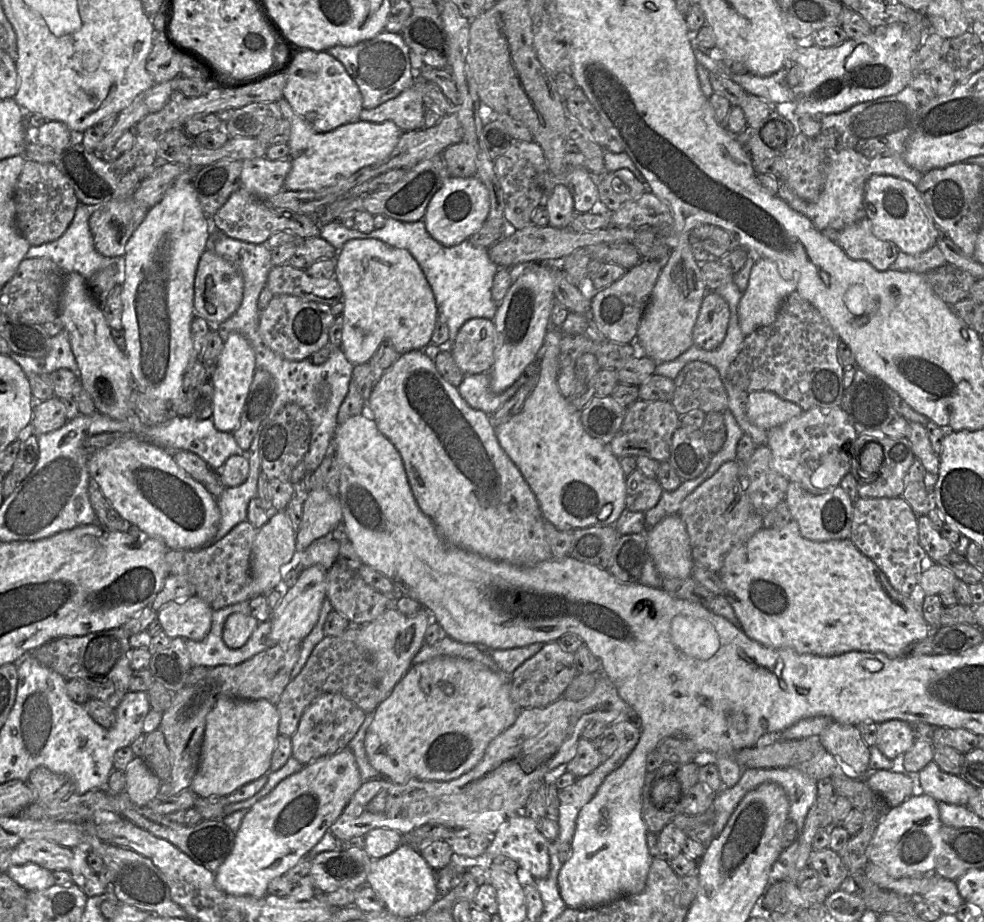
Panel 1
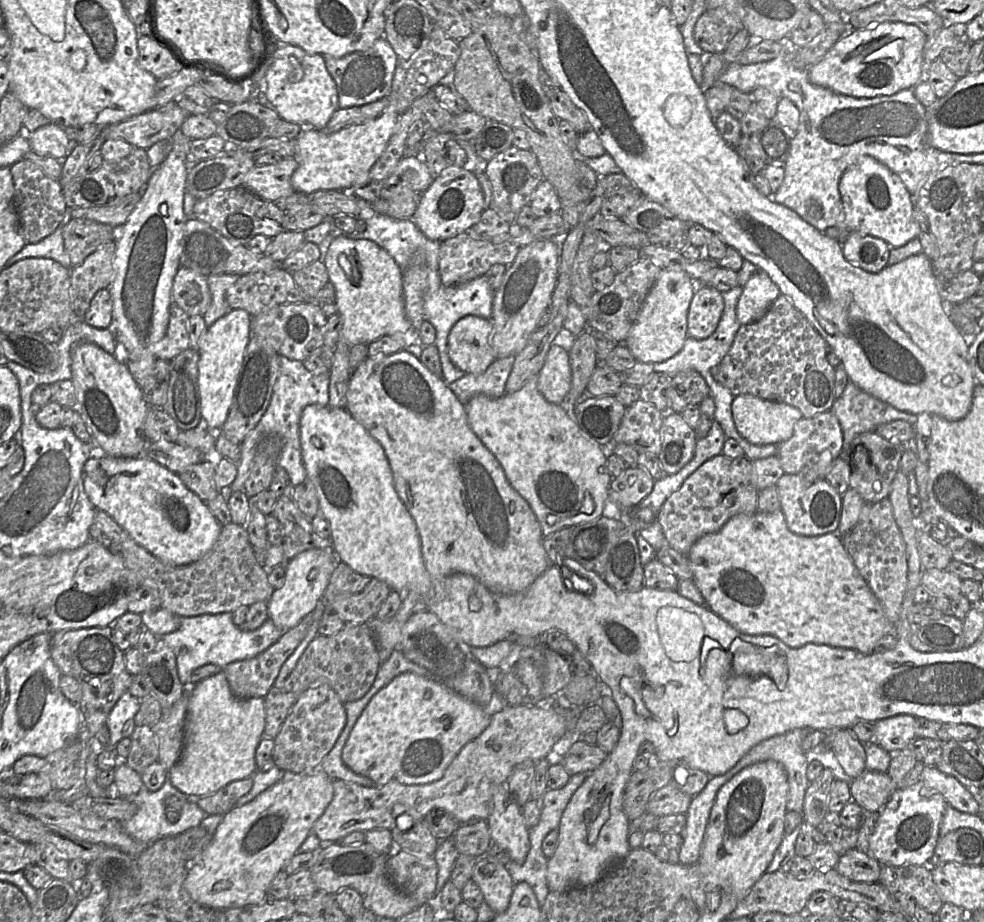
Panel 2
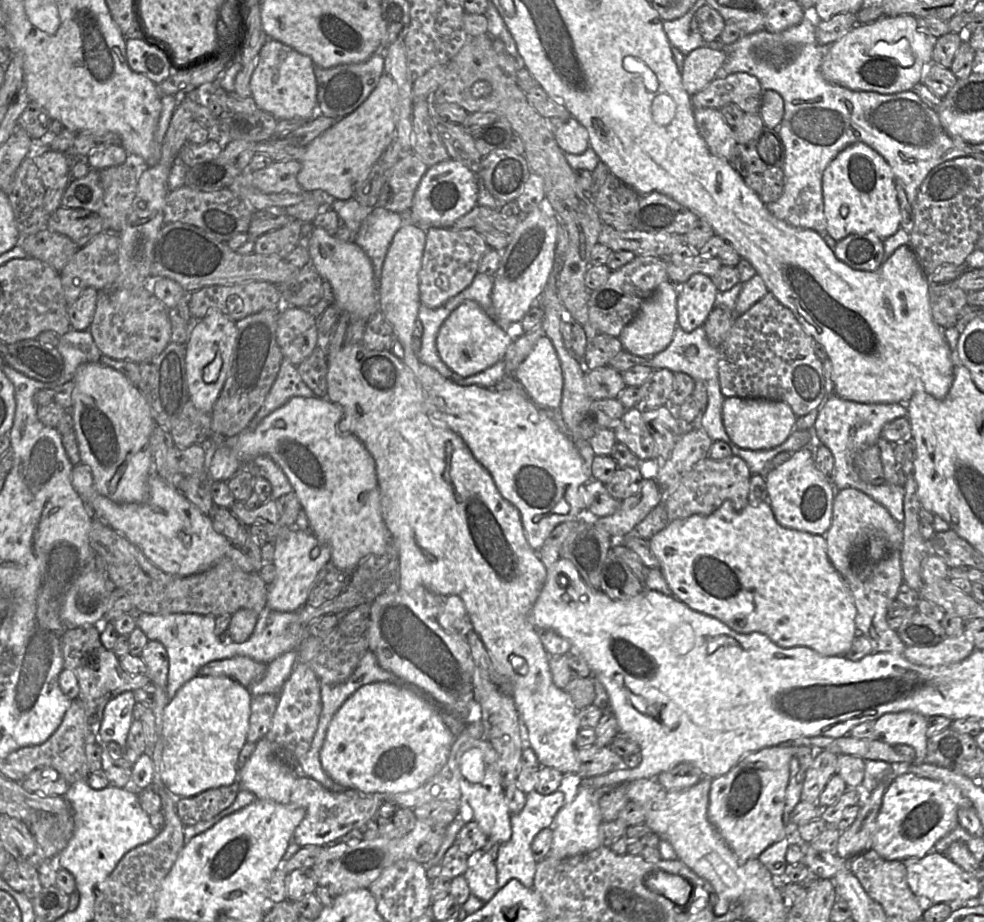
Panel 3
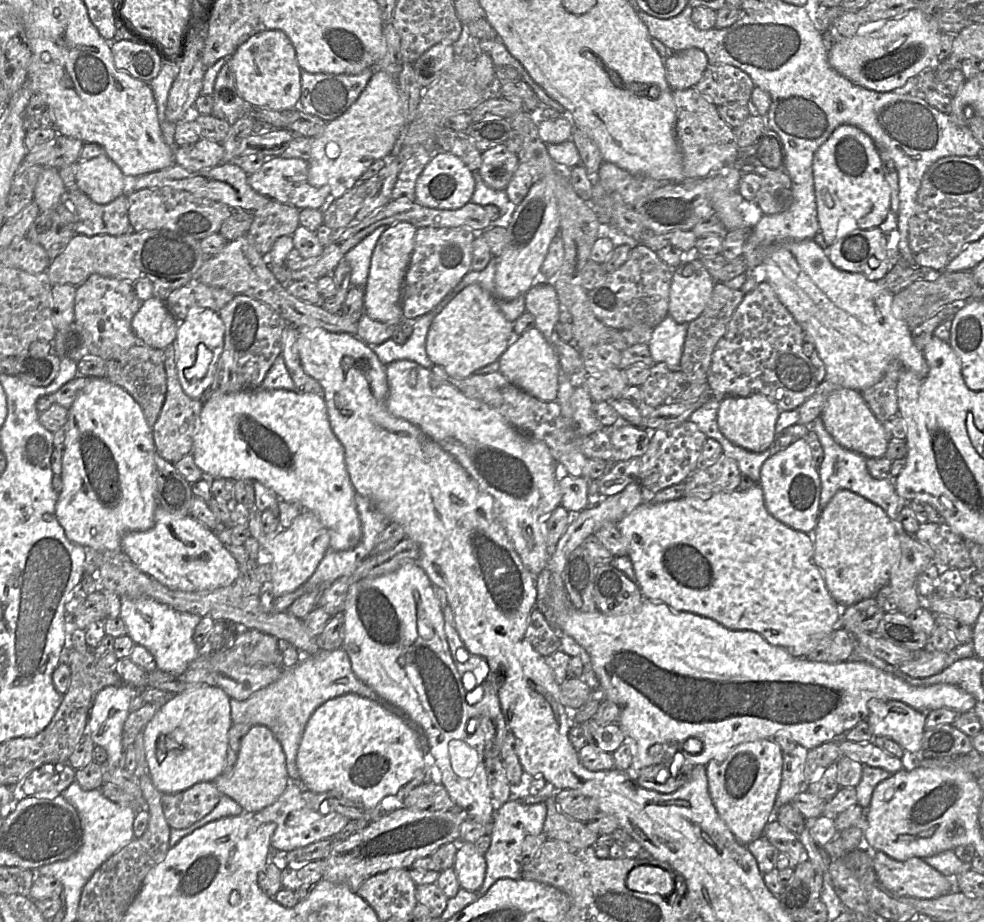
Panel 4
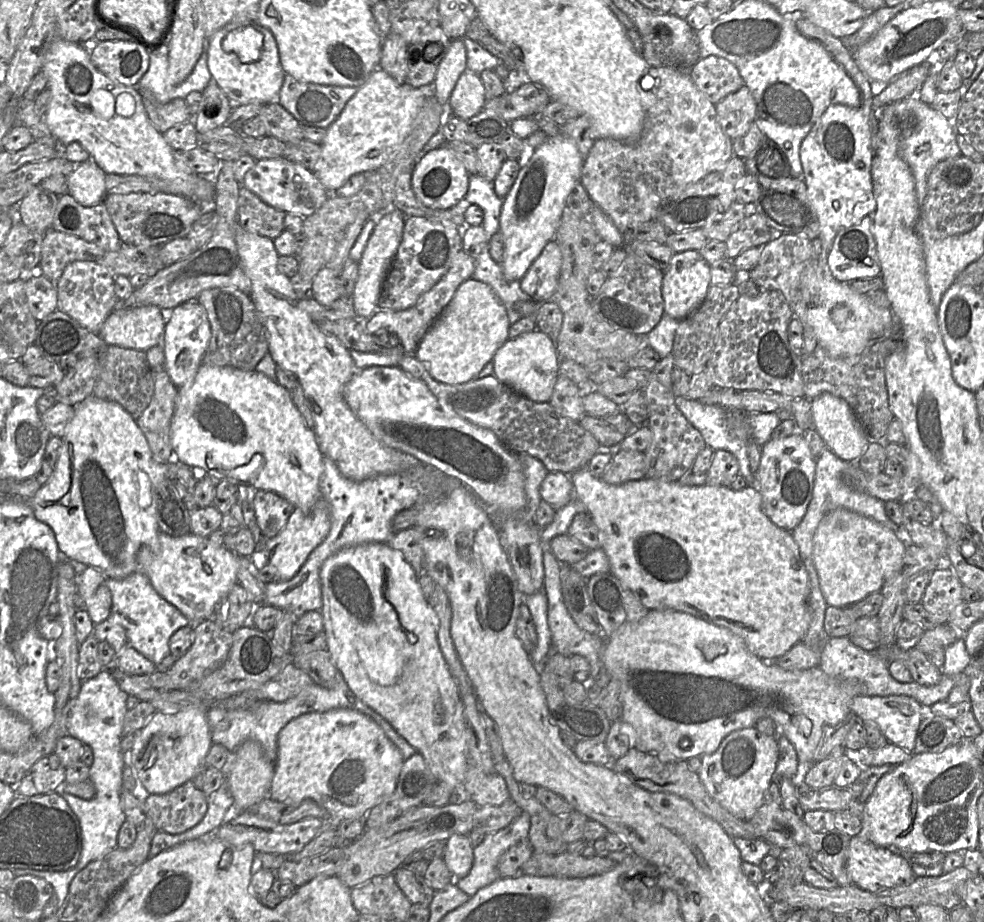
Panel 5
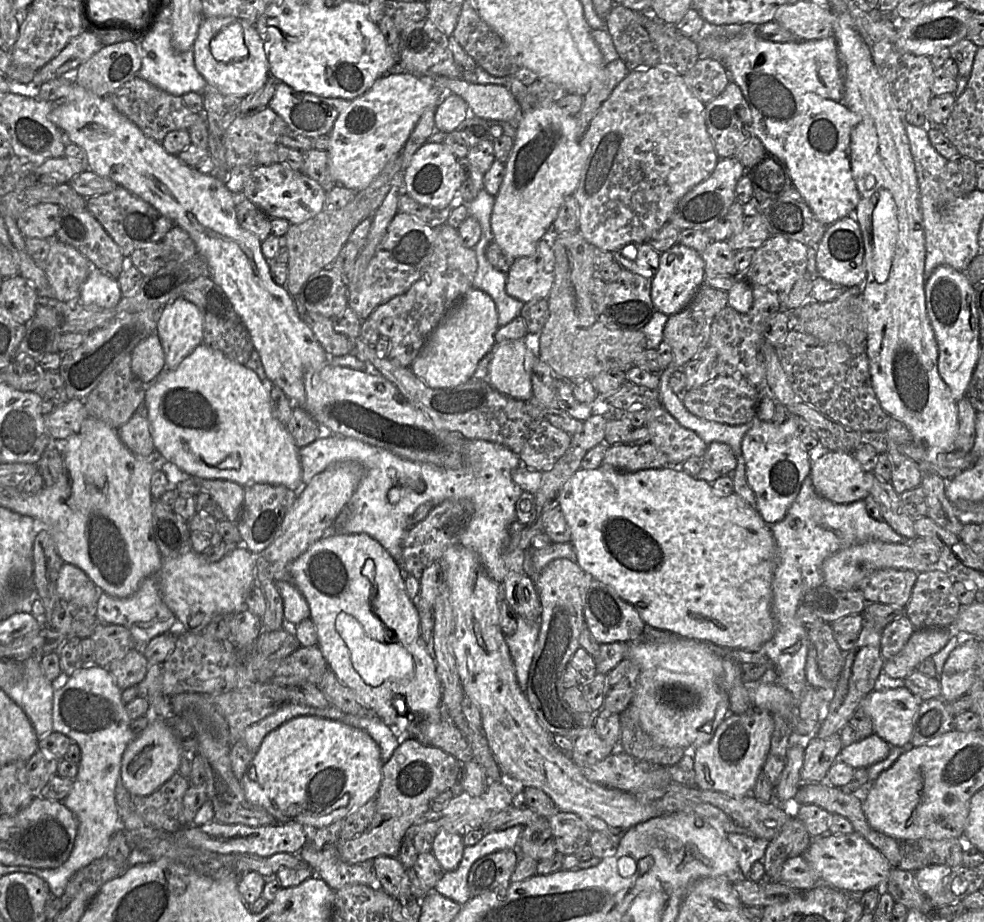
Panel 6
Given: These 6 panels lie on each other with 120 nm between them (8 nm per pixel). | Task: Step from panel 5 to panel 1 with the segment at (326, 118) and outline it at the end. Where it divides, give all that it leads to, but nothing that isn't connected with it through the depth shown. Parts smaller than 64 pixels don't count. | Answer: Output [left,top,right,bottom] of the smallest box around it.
[326,30,416,109]

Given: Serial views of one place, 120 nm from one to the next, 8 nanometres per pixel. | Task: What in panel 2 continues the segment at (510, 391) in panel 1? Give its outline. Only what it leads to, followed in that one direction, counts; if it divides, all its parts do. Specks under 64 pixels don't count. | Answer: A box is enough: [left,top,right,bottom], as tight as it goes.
[448,356,514,405]

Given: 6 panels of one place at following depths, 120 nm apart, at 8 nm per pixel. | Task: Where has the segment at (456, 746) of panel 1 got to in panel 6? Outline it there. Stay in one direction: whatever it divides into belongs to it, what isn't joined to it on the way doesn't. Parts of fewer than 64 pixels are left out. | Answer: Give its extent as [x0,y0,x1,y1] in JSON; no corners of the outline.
[241,716,383,832]

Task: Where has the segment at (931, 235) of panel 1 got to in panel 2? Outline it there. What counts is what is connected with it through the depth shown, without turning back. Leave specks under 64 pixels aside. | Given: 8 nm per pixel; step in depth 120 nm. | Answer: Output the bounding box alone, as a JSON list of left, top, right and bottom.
[839,157,919,247]

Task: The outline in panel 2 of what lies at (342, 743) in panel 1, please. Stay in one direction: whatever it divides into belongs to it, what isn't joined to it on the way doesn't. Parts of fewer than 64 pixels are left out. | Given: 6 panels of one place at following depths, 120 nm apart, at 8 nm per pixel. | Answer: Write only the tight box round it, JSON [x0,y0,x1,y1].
[273,684,346,774]

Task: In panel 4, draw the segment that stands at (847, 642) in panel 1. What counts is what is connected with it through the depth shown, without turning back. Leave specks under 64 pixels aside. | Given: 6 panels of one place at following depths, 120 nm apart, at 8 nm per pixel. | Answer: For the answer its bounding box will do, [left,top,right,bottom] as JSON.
[616,484,842,658]

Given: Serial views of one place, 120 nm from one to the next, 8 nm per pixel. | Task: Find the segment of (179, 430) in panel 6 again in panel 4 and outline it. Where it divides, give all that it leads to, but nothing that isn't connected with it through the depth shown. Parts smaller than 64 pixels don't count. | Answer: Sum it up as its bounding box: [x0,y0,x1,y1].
[191,388,362,551]

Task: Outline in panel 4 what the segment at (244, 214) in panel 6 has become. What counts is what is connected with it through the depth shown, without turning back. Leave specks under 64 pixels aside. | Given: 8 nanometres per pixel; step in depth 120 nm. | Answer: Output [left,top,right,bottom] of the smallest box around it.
[247,201,300,255]

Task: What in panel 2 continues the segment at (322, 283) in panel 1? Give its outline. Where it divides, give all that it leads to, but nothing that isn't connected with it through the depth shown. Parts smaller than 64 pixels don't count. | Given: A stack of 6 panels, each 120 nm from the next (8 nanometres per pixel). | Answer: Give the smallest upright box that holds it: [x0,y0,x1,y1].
[226,268,335,318]

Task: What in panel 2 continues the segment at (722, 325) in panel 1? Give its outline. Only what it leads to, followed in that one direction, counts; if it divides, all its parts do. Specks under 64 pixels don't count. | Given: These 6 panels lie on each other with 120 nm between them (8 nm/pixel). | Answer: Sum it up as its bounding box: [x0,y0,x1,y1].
[687,284,724,340]

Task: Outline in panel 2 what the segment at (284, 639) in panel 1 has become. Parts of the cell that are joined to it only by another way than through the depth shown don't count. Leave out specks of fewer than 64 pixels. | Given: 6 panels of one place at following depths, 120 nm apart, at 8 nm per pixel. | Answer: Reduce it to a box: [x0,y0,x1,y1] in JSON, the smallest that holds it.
[268,549,336,631]

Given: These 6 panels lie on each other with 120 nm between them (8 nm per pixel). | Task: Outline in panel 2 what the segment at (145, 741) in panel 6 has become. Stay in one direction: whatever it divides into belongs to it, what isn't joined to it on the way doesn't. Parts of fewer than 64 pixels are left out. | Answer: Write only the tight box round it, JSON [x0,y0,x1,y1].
[168,671,264,797]

